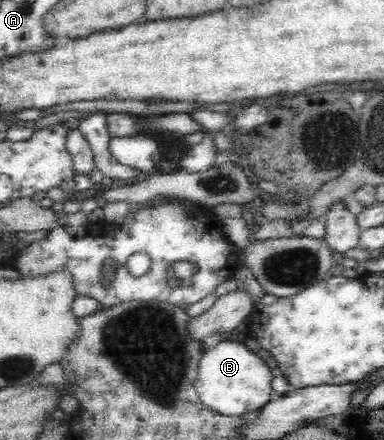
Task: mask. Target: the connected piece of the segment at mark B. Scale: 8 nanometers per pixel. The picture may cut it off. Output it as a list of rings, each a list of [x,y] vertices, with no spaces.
[[[219,341],[215,346],[205,347],[193,385],[201,403],[211,411],[225,417],[242,417],[243,414],[262,409],[271,401],[274,371],[246,342]]]

